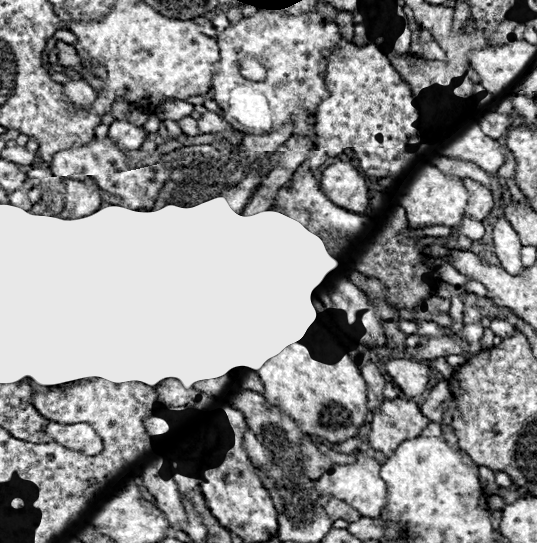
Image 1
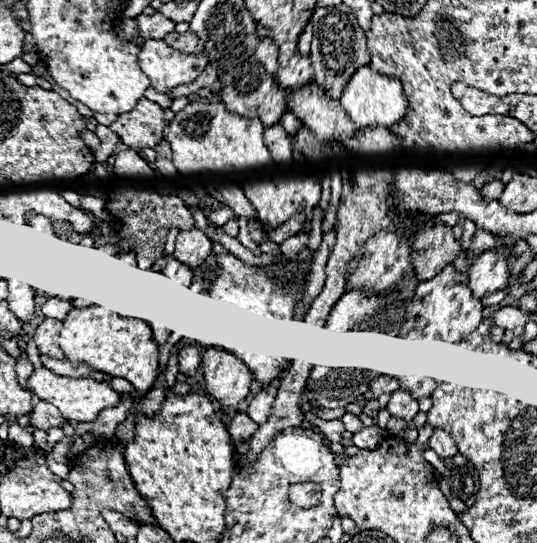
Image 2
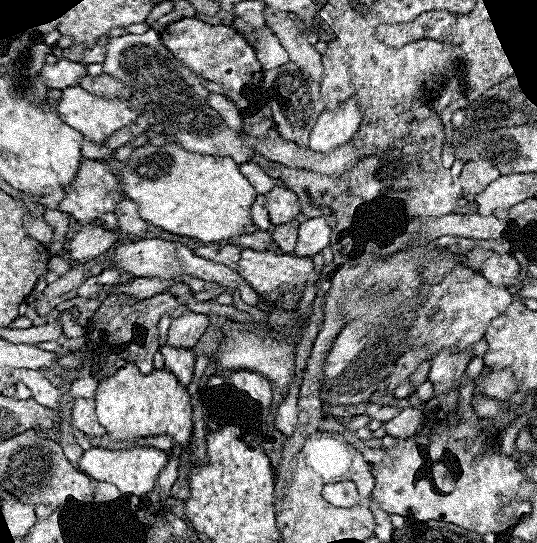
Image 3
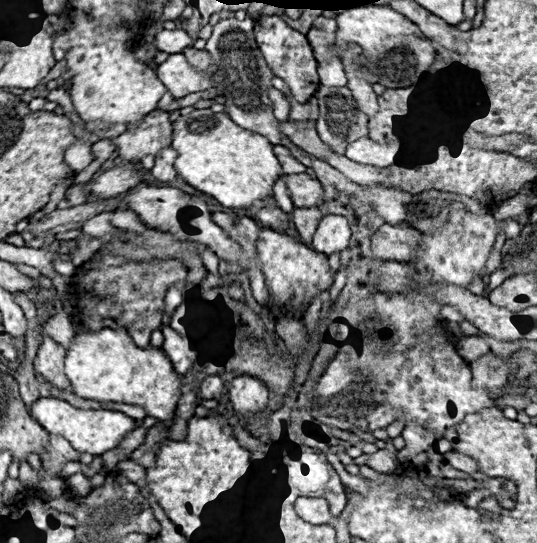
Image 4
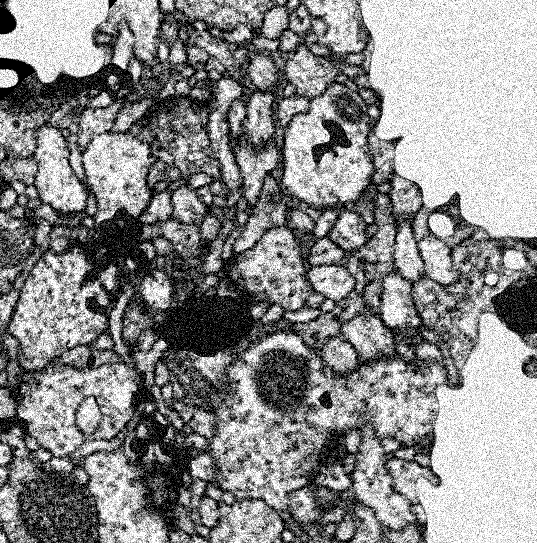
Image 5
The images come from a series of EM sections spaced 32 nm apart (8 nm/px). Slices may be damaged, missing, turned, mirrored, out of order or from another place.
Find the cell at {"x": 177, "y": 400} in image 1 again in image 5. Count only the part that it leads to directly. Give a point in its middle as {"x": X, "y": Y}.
{"x": 407, "y": 263}

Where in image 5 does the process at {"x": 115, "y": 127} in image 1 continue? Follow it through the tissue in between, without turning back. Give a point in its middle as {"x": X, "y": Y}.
{"x": 201, "y": 468}

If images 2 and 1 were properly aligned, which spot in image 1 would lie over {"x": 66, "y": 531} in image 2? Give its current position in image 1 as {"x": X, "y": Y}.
{"x": 478, "y": 29}

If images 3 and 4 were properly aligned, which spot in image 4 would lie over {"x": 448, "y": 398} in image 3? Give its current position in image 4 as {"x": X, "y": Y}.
{"x": 418, "y": 455}

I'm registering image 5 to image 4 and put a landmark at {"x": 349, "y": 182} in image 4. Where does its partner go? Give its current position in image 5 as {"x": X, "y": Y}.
{"x": 392, "y": 263}

